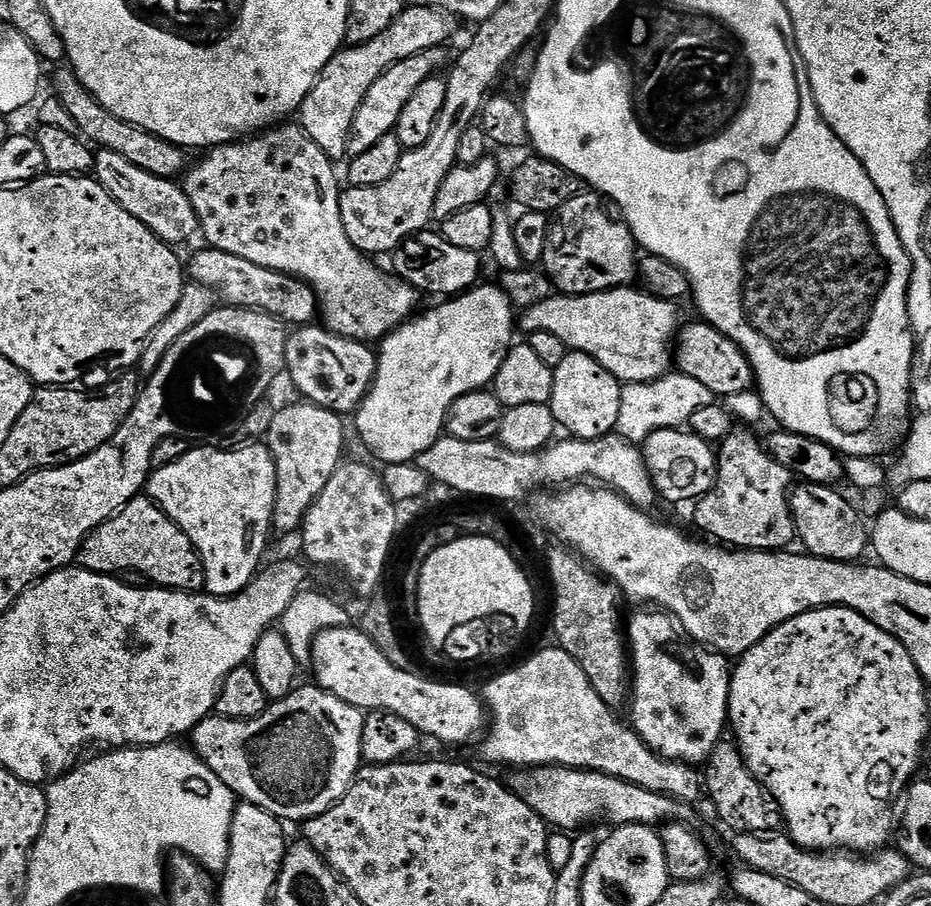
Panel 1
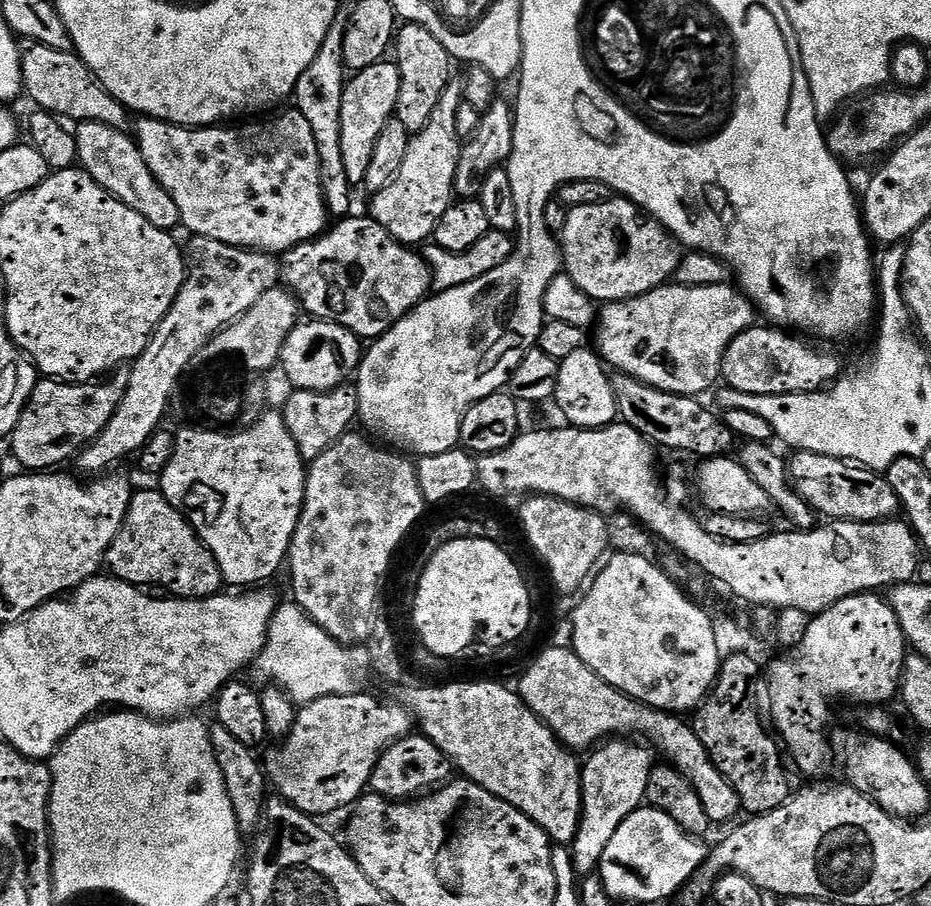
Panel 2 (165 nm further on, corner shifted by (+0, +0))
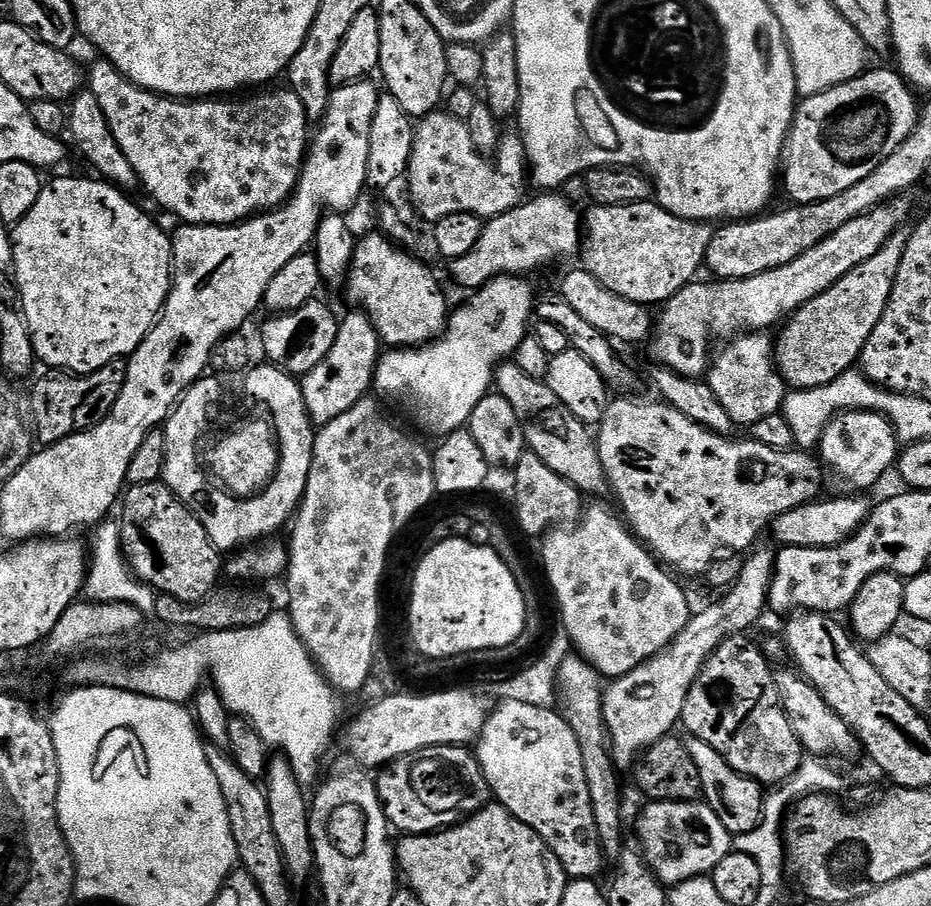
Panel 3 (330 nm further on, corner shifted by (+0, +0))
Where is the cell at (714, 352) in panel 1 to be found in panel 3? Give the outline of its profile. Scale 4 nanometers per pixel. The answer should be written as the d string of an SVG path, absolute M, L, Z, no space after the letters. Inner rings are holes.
M898 230L874 254L874 258L866 258L850 274L846 274L835 283L828 291L824 291L818 298L812 299L789 317L783 325L784 330L774 342L774 355L776 358L777 371L785 380L785 385L800 391L802 389L816 389L829 385L835 378L853 369L859 361L860 354L865 348L866 342L873 333L874 327L881 321L885 313L886 303L890 298L890 291L893 290L894 278L898 278L898 266L902 266L902 254L906 254L906 242L908 232Z

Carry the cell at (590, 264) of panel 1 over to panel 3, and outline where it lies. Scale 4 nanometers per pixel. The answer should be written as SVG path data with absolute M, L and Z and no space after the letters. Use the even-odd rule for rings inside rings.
M652 200L589 209L582 220L583 271L622 298L645 306L663 306L702 272L706 246L710 246L714 231L711 223L683 220Z

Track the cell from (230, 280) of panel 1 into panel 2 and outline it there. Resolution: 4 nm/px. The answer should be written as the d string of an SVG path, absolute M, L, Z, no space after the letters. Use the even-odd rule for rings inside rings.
M356 215L343 217L333 232L325 231L315 240L296 244L283 253L280 278L283 287L300 301L301 309L309 317L329 320L331 324L342 326L355 336L371 342L419 306L432 288L432 275L424 267L423 259L412 253L415 251L411 247L400 244L385 228L378 226L371 215Z

